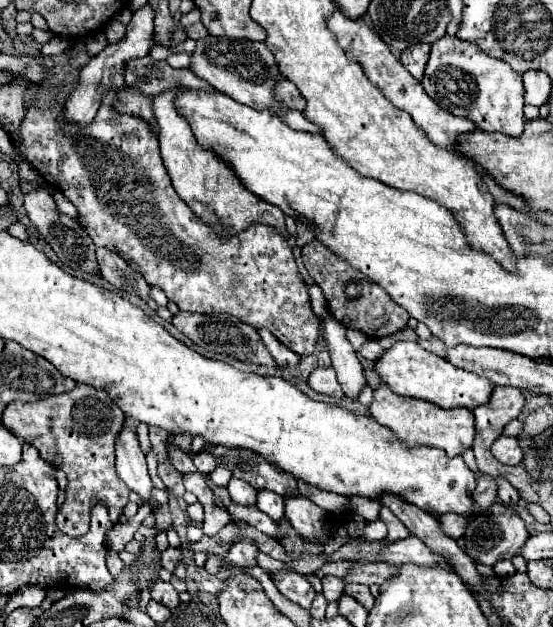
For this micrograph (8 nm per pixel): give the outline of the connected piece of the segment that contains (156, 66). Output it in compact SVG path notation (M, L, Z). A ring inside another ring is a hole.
M149 55L133 59L125 67L125 85L137 87L145 95L157 95L157 91L177 87L177 83L189 89L213 91L213 87L193 75L191 69L173 69L167 65L167 61L155 61Z

